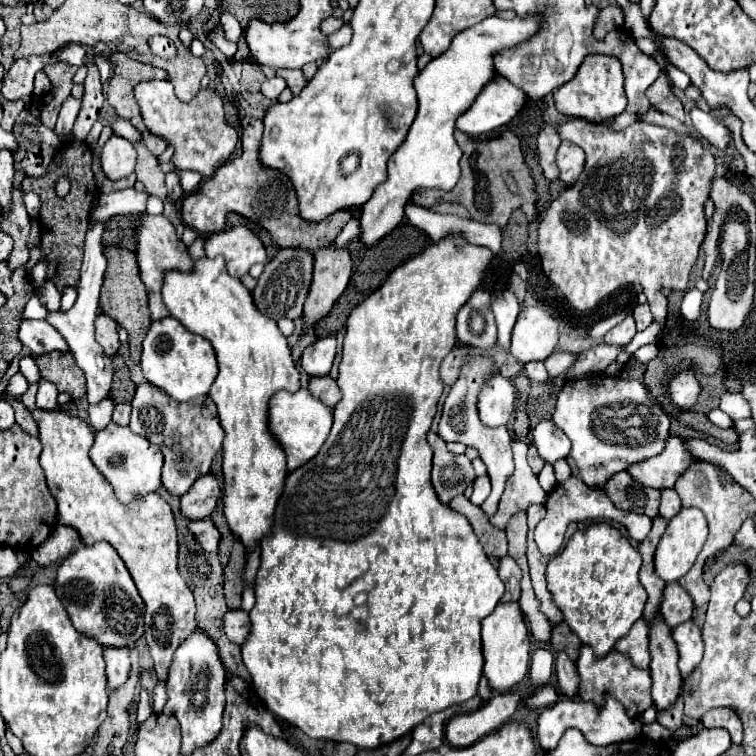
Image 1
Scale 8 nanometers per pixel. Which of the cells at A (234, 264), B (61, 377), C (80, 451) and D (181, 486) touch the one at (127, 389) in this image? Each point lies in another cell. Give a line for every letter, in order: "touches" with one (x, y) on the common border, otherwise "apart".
A: apart
B: apart
C: apart
D: touches (133, 394)

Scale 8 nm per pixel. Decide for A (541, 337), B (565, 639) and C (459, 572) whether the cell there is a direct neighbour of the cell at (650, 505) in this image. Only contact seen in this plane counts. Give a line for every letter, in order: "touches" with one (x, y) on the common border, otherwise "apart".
A: apart
B: apart
C: apart

